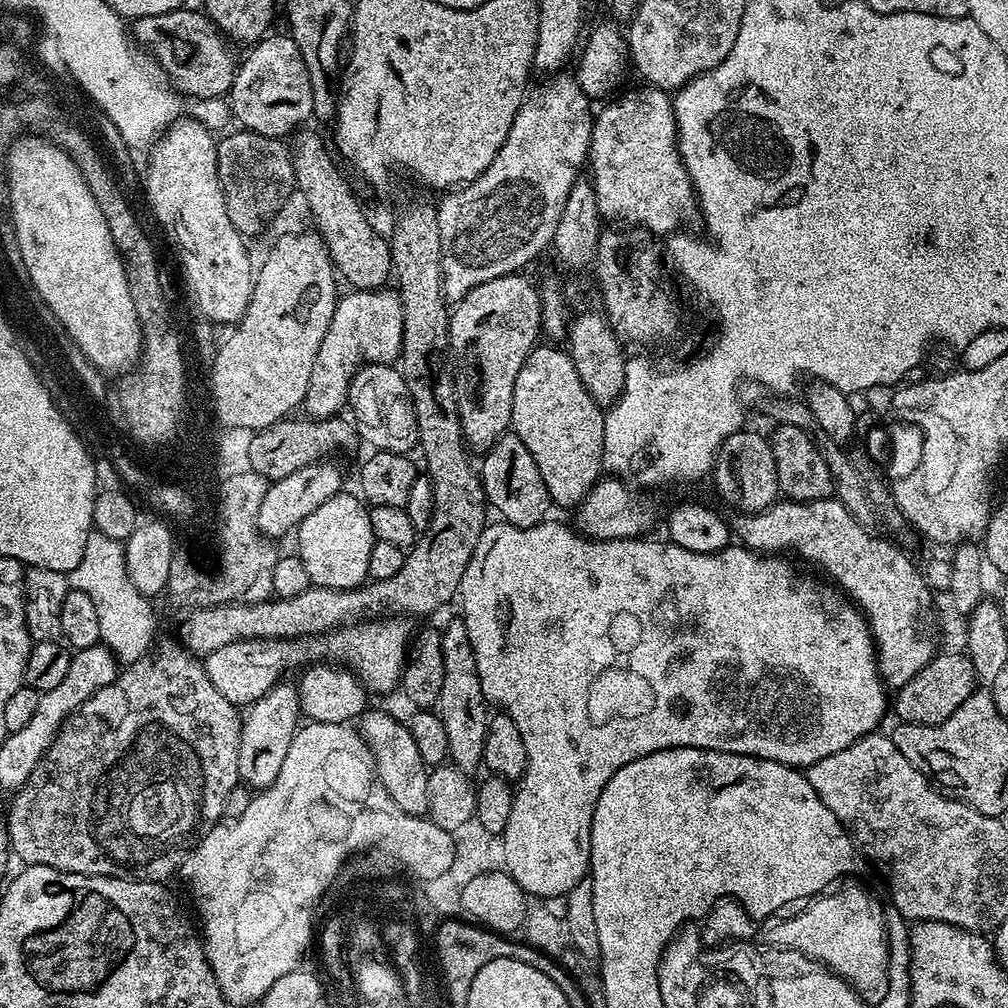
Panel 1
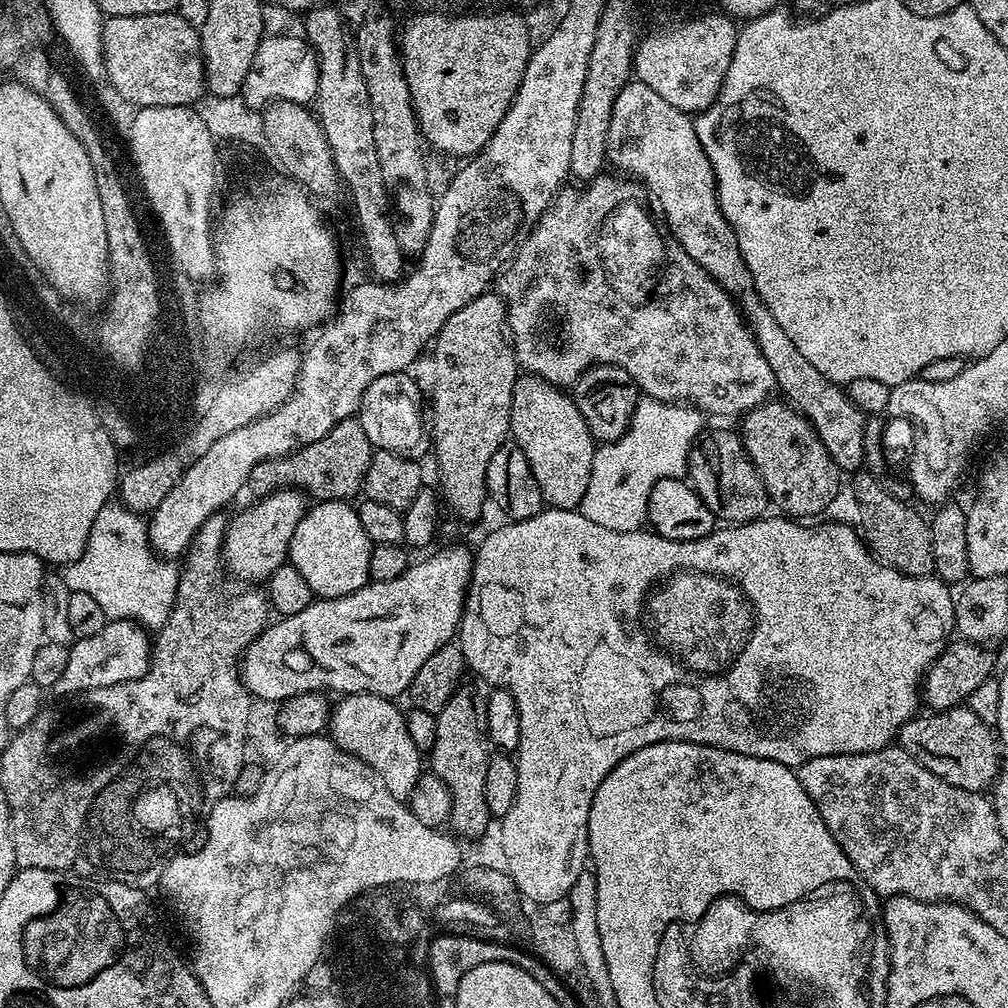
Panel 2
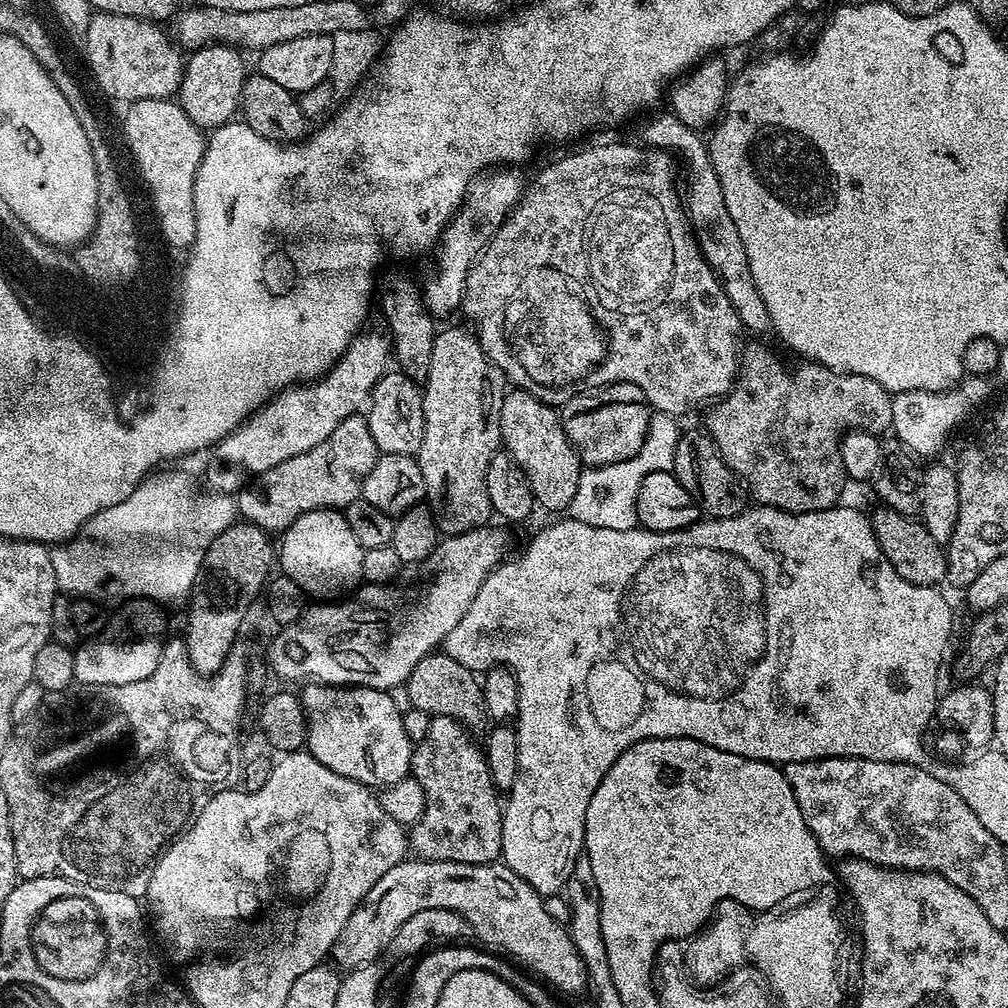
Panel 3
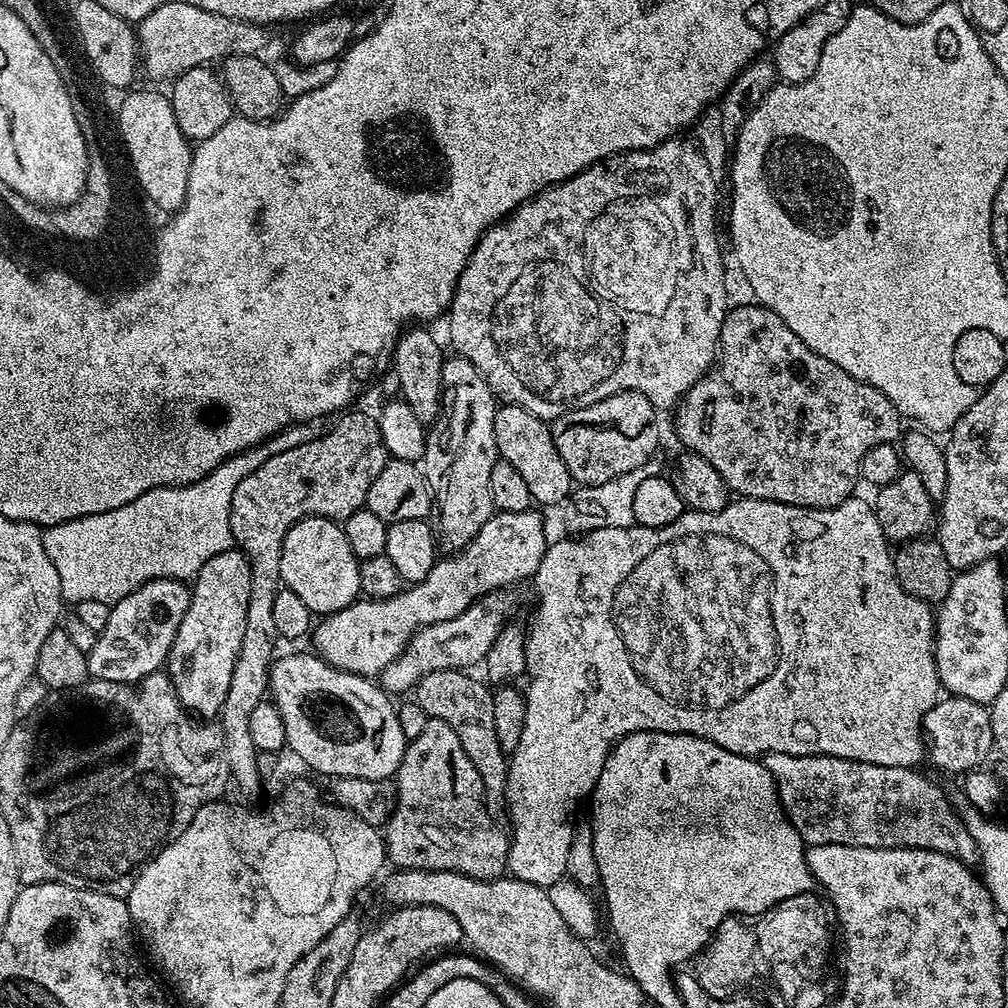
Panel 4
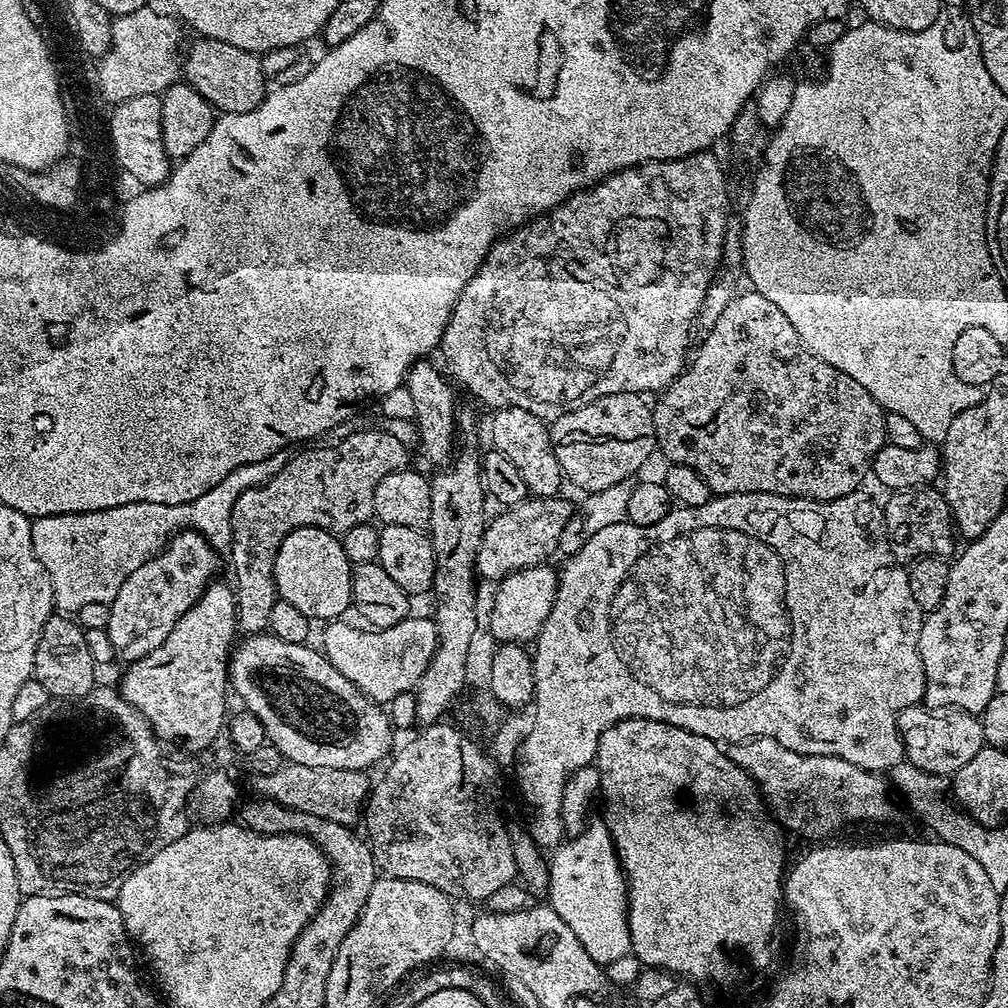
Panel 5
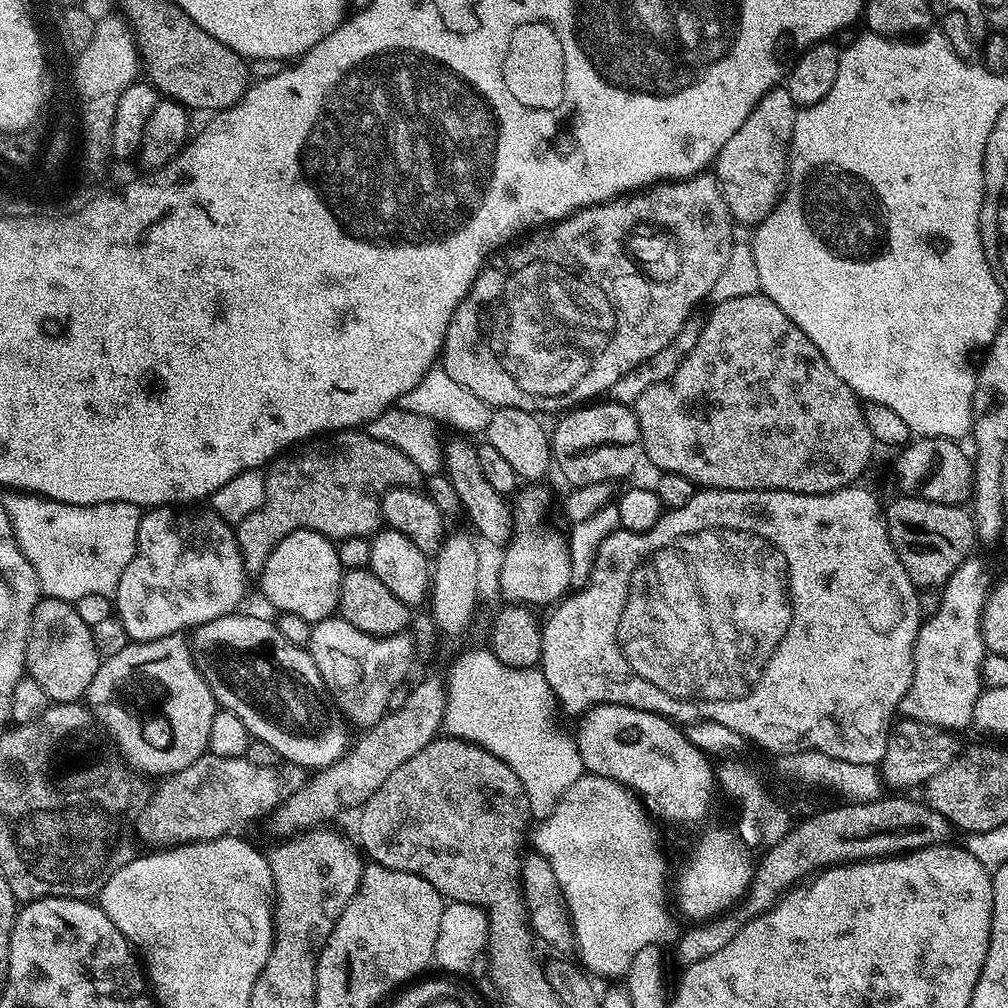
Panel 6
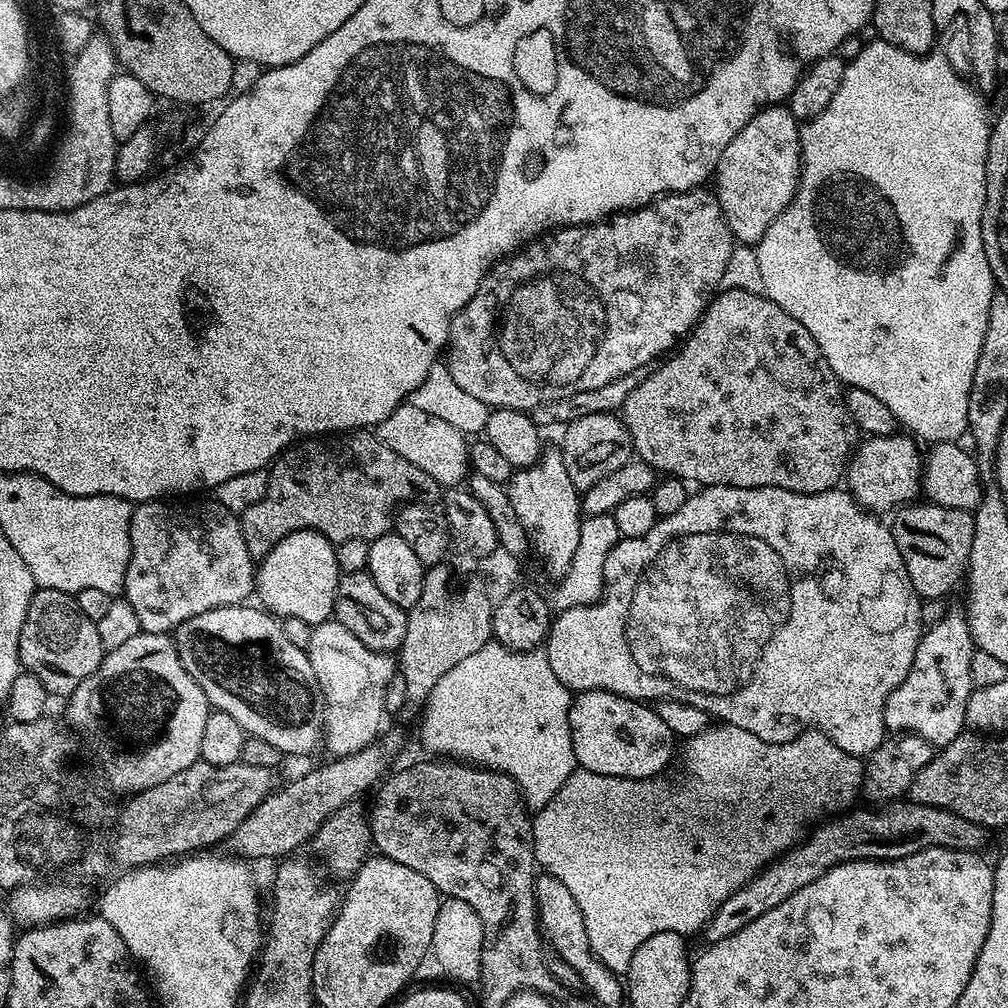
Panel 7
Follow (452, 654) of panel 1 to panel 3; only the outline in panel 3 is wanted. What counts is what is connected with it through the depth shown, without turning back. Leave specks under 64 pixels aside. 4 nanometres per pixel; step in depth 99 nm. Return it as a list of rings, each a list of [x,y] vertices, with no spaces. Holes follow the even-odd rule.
[[[433,716],[426,736],[412,749],[410,775],[422,786],[426,794],[426,810],[422,818],[410,828],[410,848],[419,859],[445,860],[446,862],[490,864],[501,859],[502,822],[504,813],[490,770],[484,761],[479,743],[471,740],[469,729],[452,717]]]

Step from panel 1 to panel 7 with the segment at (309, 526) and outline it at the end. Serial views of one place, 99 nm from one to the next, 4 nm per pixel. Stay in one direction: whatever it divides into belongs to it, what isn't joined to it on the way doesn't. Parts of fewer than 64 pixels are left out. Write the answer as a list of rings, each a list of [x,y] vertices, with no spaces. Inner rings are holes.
[[[314,530],[295,532],[282,538],[282,542],[278,542],[278,546],[259,561],[254,576],[254,592],[257,597],[260,595],[259,603],[273,616],[302,618],[302,622],[315,626],[333,615],[332,607],[341,575],[332,541]]]

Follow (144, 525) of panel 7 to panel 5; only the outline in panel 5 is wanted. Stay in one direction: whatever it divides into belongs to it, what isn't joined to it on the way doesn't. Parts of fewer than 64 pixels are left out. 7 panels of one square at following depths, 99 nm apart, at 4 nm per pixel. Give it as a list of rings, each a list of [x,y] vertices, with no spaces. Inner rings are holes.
[[[177,532],[157,556],[151,556],[126,582],[110,604],[107,629],[114,642],[117,657],[124,662],[140,660],[150,650],[158,650],[166,642],[166,634],[174,630],[174,622],[186,614],[202,598],[208,585],[217,579],[221,553],[212,548],[201,532]]]

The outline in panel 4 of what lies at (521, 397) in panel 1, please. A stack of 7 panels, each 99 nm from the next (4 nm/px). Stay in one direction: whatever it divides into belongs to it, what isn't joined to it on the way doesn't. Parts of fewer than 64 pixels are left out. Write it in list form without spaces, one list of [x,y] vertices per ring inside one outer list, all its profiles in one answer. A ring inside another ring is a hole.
[[[501,403],[494,414],[494,442],[499,459],[510,462],[526,481],[533,501],[539,504],[560,504],[569,499],[574,491],[574,481],[566,462],[554,446],[552,429],[545,421],[539,420],[530,410],[516,404]]]

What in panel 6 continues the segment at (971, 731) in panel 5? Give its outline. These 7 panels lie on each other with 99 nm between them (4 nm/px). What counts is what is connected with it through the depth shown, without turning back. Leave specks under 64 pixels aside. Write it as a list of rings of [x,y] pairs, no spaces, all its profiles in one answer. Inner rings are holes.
[[[900,718],[893,723],[892,731],[888,733],[888,749],[882,761],[882,779],[885,785],[896,790],[916,788],[927,784],[938,770],[946,770],[950,762],[960,755],[962,744],[956,741],[957,733],[951,728],[939,728],[926,722]]]

